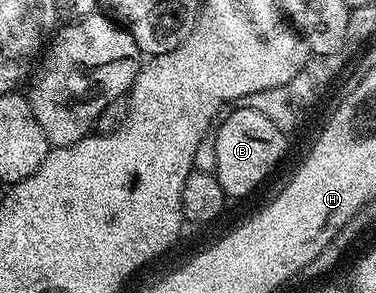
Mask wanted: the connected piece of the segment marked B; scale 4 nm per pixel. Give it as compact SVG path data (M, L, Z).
M260 110L227 111L225 116L217 125L218 132L216 128L213 133L214 172L227 197L246 196L281 162L288 136L272 122L268 122Z

